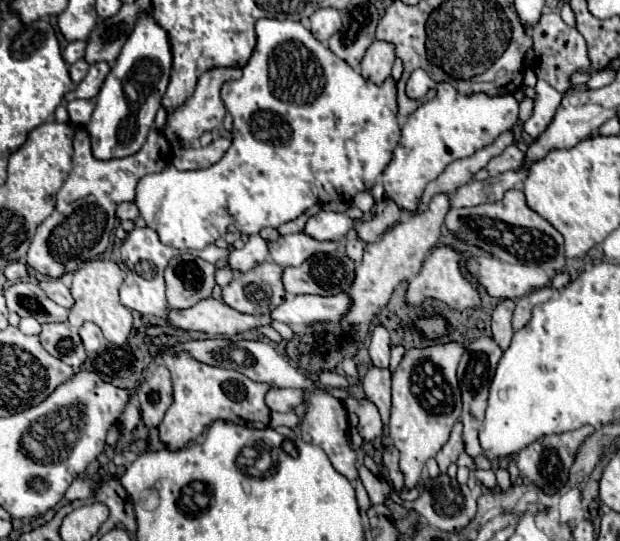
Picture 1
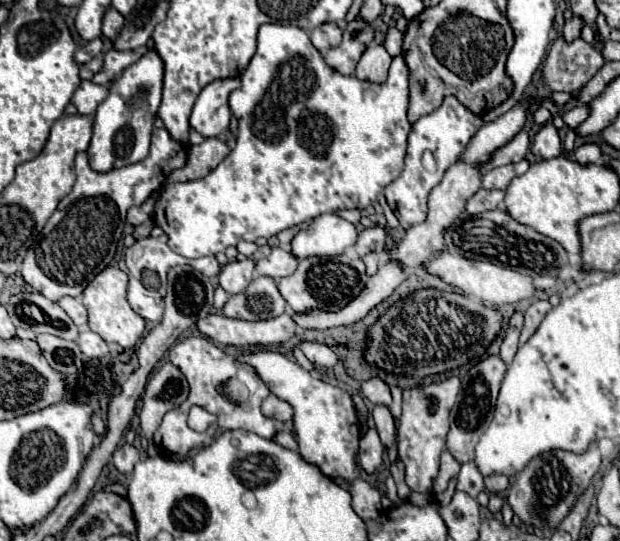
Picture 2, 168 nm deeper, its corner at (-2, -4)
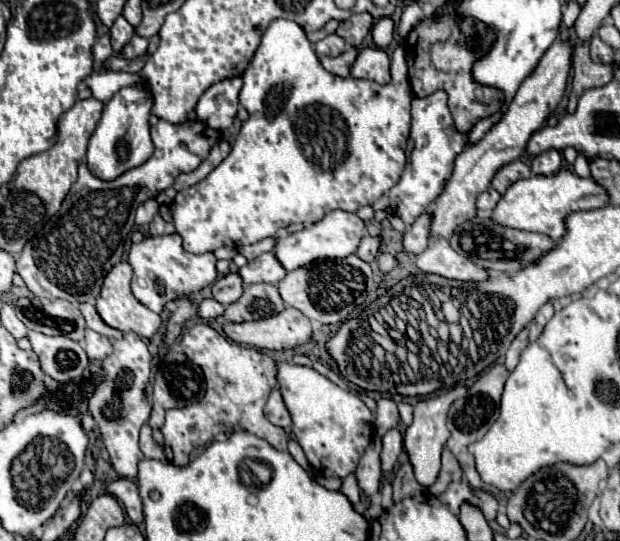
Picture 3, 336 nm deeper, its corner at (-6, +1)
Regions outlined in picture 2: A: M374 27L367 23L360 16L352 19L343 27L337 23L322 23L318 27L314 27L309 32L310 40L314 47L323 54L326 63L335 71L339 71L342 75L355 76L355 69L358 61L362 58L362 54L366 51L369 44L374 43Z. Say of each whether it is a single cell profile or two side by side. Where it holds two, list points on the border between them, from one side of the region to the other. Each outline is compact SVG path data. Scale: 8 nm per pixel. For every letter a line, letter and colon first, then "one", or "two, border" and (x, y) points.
A: two, border (343, 27), (341, 40), (323, 54)

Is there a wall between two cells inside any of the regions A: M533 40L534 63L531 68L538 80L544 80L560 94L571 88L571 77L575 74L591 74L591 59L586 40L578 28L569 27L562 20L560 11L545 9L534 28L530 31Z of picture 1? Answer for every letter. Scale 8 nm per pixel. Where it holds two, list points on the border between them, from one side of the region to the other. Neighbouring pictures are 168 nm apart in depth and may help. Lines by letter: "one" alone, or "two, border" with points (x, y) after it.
A: one

